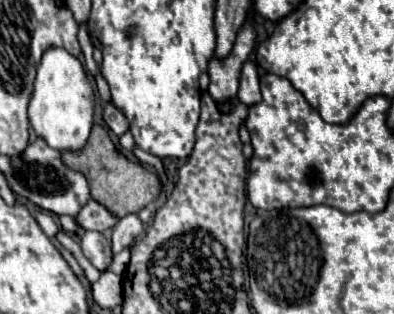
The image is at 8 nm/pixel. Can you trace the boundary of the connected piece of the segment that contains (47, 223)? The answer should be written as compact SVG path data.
M37 212L37 214L35 214L35 220L37 220L37 224L43 228L43 232L45 232L49 238L55 238L55 234L59 232L59 228L57 228L53 216L49 216L47 212Z

